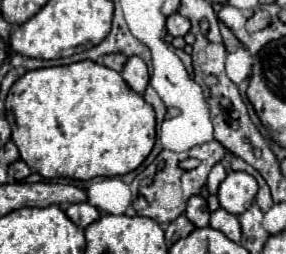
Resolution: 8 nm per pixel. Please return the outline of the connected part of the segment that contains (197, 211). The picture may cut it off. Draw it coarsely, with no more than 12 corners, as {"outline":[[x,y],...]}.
{"outline":[[201,195],[187,201],[185,215],[195,227],[209,225],[209,207]]}

